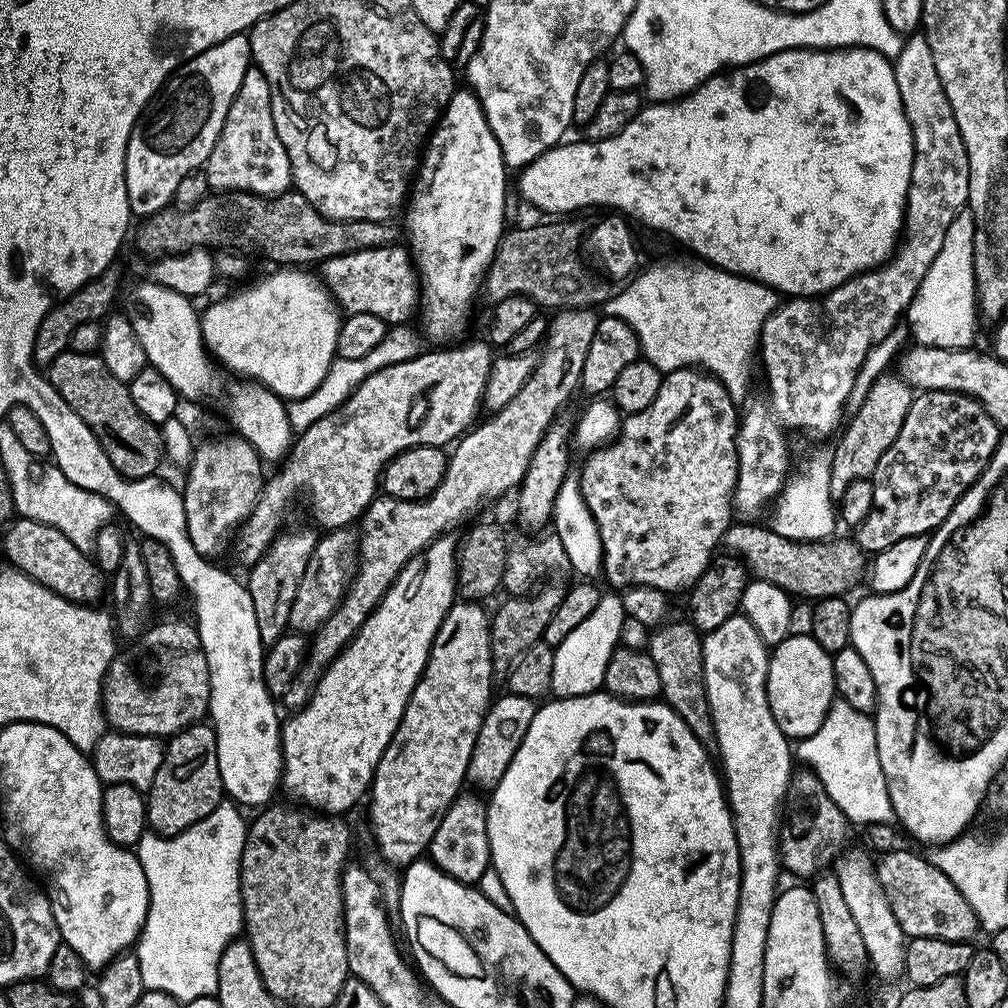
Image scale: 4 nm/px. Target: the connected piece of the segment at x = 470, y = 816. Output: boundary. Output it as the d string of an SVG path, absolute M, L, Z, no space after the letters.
M468 790L455 796L438 830L434 830L434 838L428 843L426 856L450 878L469 886L479 885L482 874L486 874L492 862L488 841L488 804L485 797L483 800Z

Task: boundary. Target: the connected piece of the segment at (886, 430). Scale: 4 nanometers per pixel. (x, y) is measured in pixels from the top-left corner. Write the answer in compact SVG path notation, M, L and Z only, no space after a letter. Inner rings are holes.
M882 374L872 383L868 393L864 395L864 400L855 409L852 421L850 416L843 425L836 448L831 449L830 494L834 498L846 494L846 490L854 482L872 477L878 466L878 458L882 458L882 454L890 450L894 438L898 438L898 430L902 430L902 422L906 422L906 414L913 399L914 389L899 374Z

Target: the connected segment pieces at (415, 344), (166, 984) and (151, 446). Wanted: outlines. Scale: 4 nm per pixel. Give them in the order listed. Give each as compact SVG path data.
M403 323L389 327L388 334L382 338L382 342L378 342L378 346L374 346L374 350L370 350L370 354L365 354L362 358L346 358L345 360L337 358L333 360L330 370L326 370L326 378L322 378L322 382L313 392L306 394L300 400L291 401L287 405L293 433L305 432L307 428L314 426L314 422L318 422L318 418L326 418L326 414L330 414L330 410L342 406L342 402L346 402L346 398L350 398L353 390L366 378L370 378L370 374L374 374L391 364L406 362L410 358L420 355L422 351L421 337L418 332L418 337L416 337L415 330L408 327L412 326Z
M221 802L202 822L190 826L185 832L179 832L177 836L158 836L155 832L145 831L140 843L135 845L136 857L140 860L142 870L146 874L148 883L148 913L144 928L140 932L140 938L134 945L134 951L138 958L138 966L142 966L142 982L149 992L165 992L178 1001L193 1000L203 996L215 996L218 990L218 962L222 958L222 952L232 940L241 935L244 923L244 911L240 905L240 859L244 849L244 839L248 833L246 820L240 817L241 809L228 802Z
M67 351L58 354L47 365L46 378L58 390L62 398L66 398L66 406L90 426L94 438L106 450L106 458L128 480L141 480L153 475L165 459L164 438L161 429L151 424L134 406L134 398L130 398L130 390L125 381L114 378L110 370L106 370L106 362L99 354L91 352Z

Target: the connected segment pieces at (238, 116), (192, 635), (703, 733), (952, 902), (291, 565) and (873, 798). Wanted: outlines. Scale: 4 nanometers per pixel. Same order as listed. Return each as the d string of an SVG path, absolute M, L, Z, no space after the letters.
M250 66L246 74L242 74L242 86L238 86L238 94L234 94L234 102L230 102L230 110L226 110L226 122L222 122L222 130L218 134L218 142L214 142L214 150L210 150L208 162L203 167L208 175L208 187L221 192L252 192L256 196L280 196L293 187L290 158L286 158L286 146L282 146L282 138L278 138L278 130L274 130L274 114L270 106L270 82L266 82L266 74L255 66Z
M184 620L153 623L144 632L143 642L156 667L156 681L147 684L123 658L113 660L104 676L104 719L113 729L129 732L132 736L171 738L183 728L201 723L208 716L210 674L206 654L202 650L195 623L188 621L187 624Z
M672 618L649 635L646 651L650 658L654 658L654 666L658 669L663 703L675 710L678 718L682 718L682 722L690 726L692 733L701 742L706 746L711 745L715 741L716 731L704 681L704 642L701 633L697 632L687 619Z
M903 846L885 851L881 856L884 857L875 865L876 877L880 880L886 902L890 902L890 910L894 910L894 918L898 918L898 926L902 926L905 937L942 938L946 942L963 944L975 941L976 932L981 931L979 919L961 891L938 867L932 865L920 852L907 852Z
M300 528L297 532L281 531L264 551L260 561L253 564L247 573L250 598L254 598L254 615L258 618L258 630L266 646L289 631L288 619L294 598L298 594L298 582L302 582L306 562L310 562L310 554L314 554L317 539L317 533L312 533L308 528Z
M842 699L834 700L819 733L799 741L794 756L799 763L800 760L804 763L801 765L816 773L834 806L838 806L853 825L892 824L896 820L882 774L882 762L878 762L876 726L869 713L854 710L854 706Z

